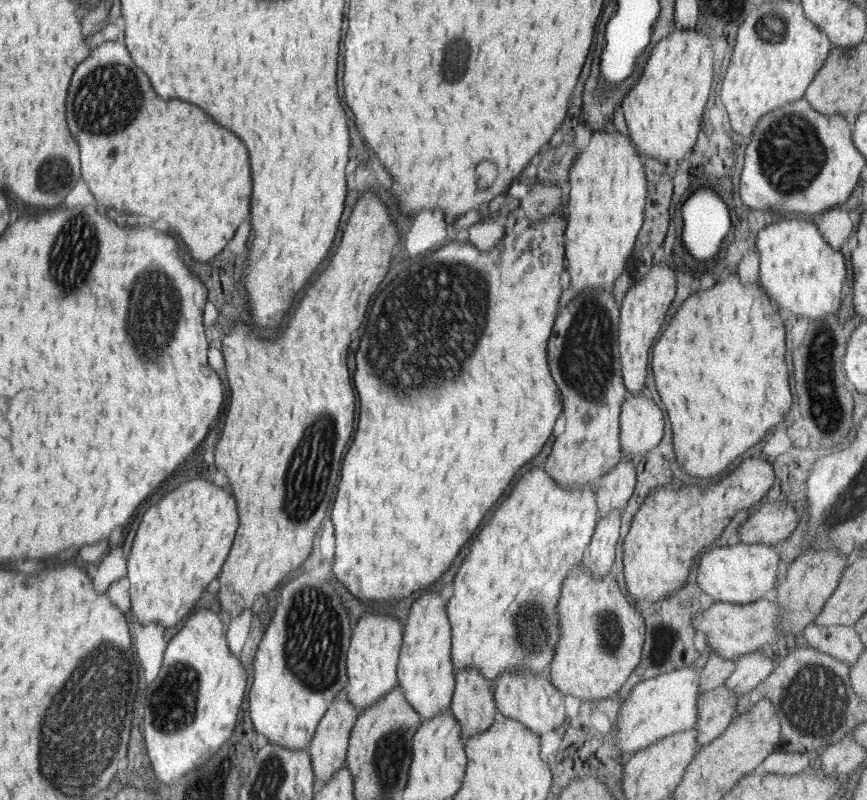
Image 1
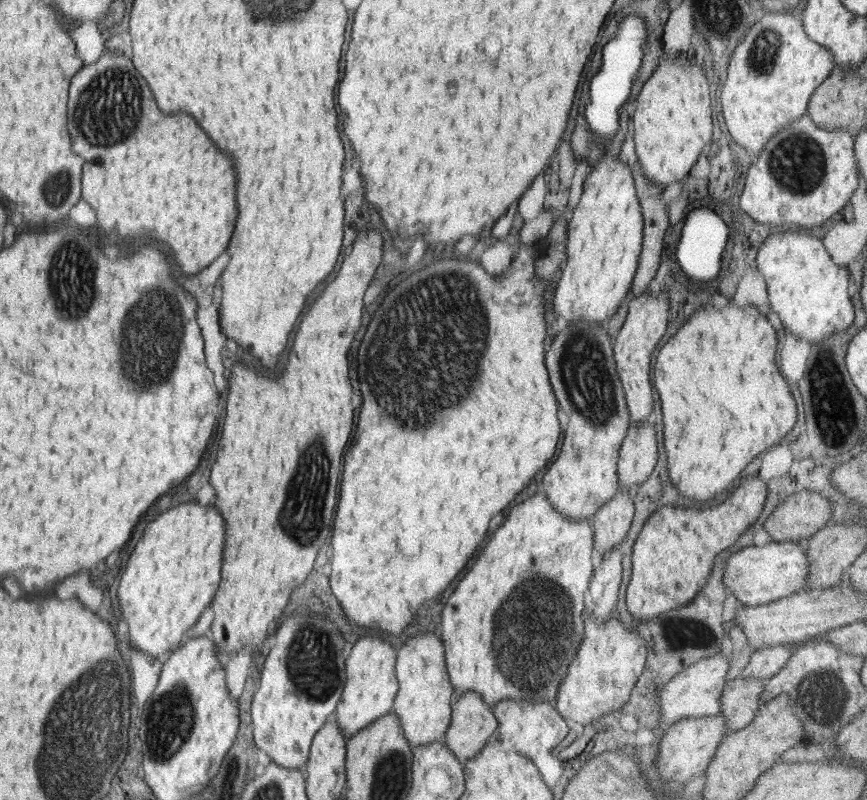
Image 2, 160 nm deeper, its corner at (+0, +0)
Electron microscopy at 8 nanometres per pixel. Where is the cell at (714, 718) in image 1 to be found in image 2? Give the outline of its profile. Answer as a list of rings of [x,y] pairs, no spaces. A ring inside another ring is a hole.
[[[732,675],[720,699],[720,716],[726,720],[726,734],[749,726],[762,705],[760,696],[766,681]]]

